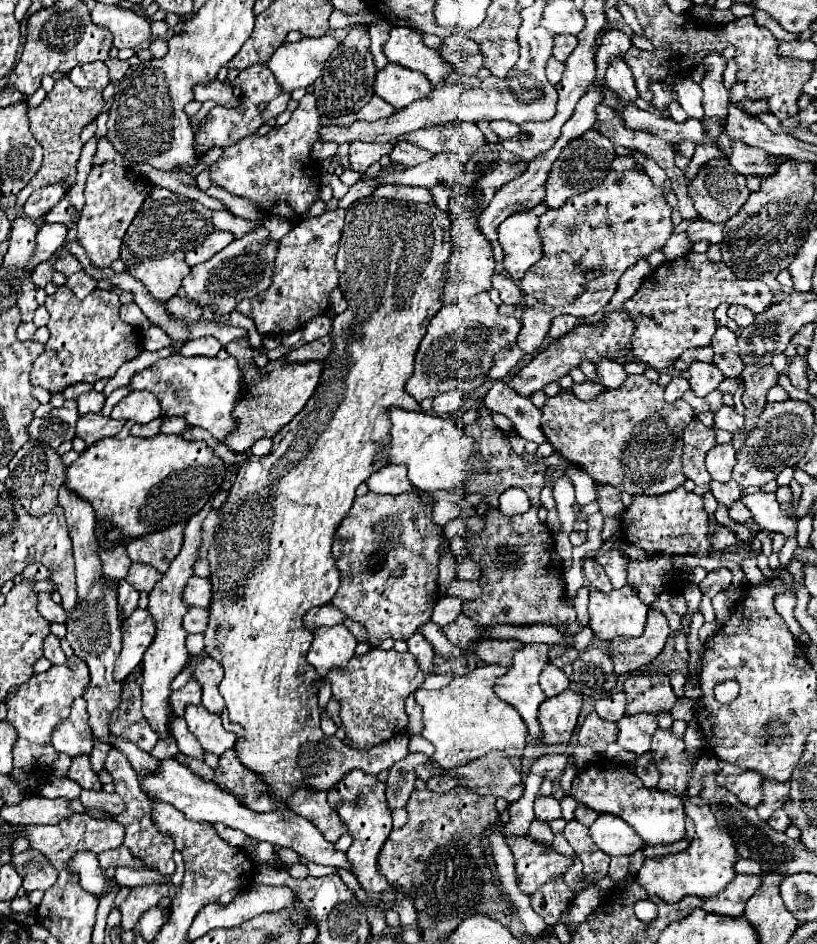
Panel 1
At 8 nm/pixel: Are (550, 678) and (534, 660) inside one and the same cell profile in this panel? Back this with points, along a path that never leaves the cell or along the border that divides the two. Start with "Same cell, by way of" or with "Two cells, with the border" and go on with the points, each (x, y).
Two cells, with the border (547, 698), (542, 688), (540, 688), (539, 677), (540, 674), (544, 671), (544, 668), (549, 663)

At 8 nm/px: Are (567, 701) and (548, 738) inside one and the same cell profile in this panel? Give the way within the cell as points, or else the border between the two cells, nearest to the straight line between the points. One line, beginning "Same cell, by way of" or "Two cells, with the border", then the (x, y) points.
Same cell, by way of (544, 720)

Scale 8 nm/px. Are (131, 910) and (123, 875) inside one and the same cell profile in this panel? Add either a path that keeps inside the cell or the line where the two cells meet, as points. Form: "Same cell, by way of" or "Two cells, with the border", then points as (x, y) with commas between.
Two cells, with the border (131, 889), (135, 888), (136, 886), (161, 884), (167, 882)

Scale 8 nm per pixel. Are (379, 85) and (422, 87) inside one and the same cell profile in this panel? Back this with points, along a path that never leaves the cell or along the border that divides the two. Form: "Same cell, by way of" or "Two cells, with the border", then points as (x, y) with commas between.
Same cell, by way of (405, 81)

